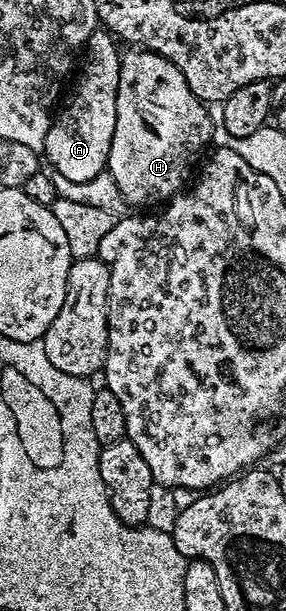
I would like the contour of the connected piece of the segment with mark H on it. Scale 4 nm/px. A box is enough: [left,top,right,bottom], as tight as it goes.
[107,49,213,205]

